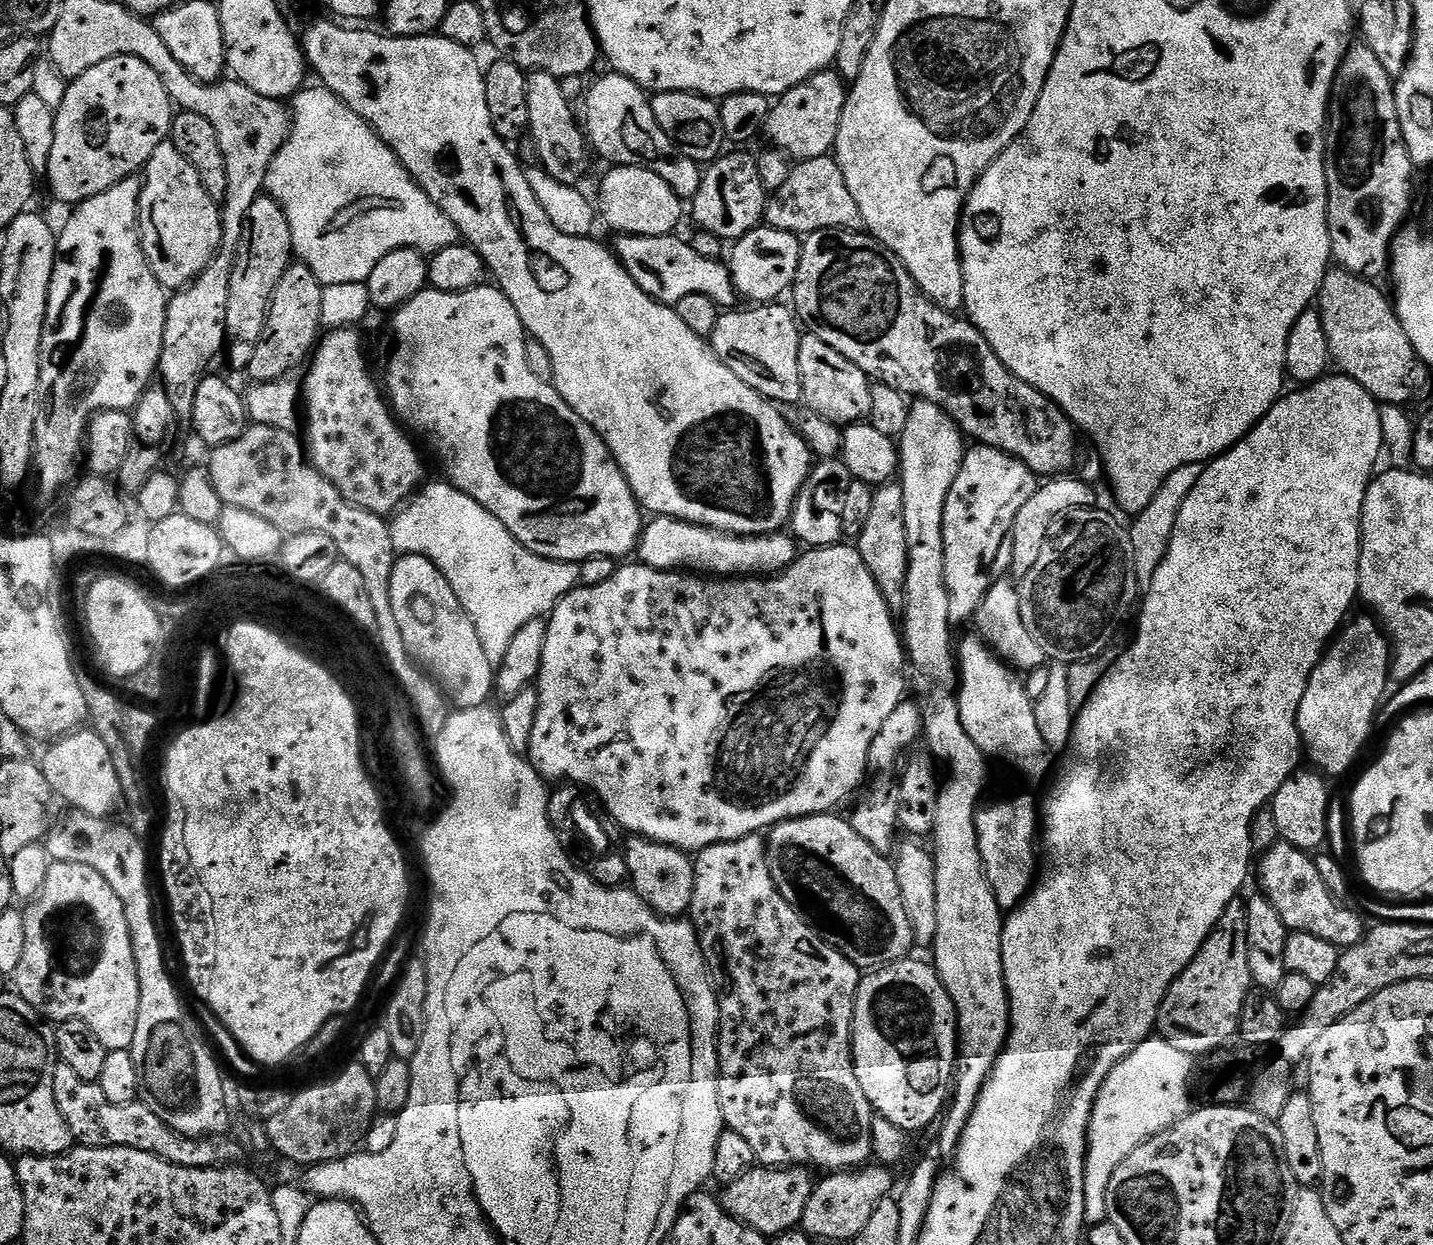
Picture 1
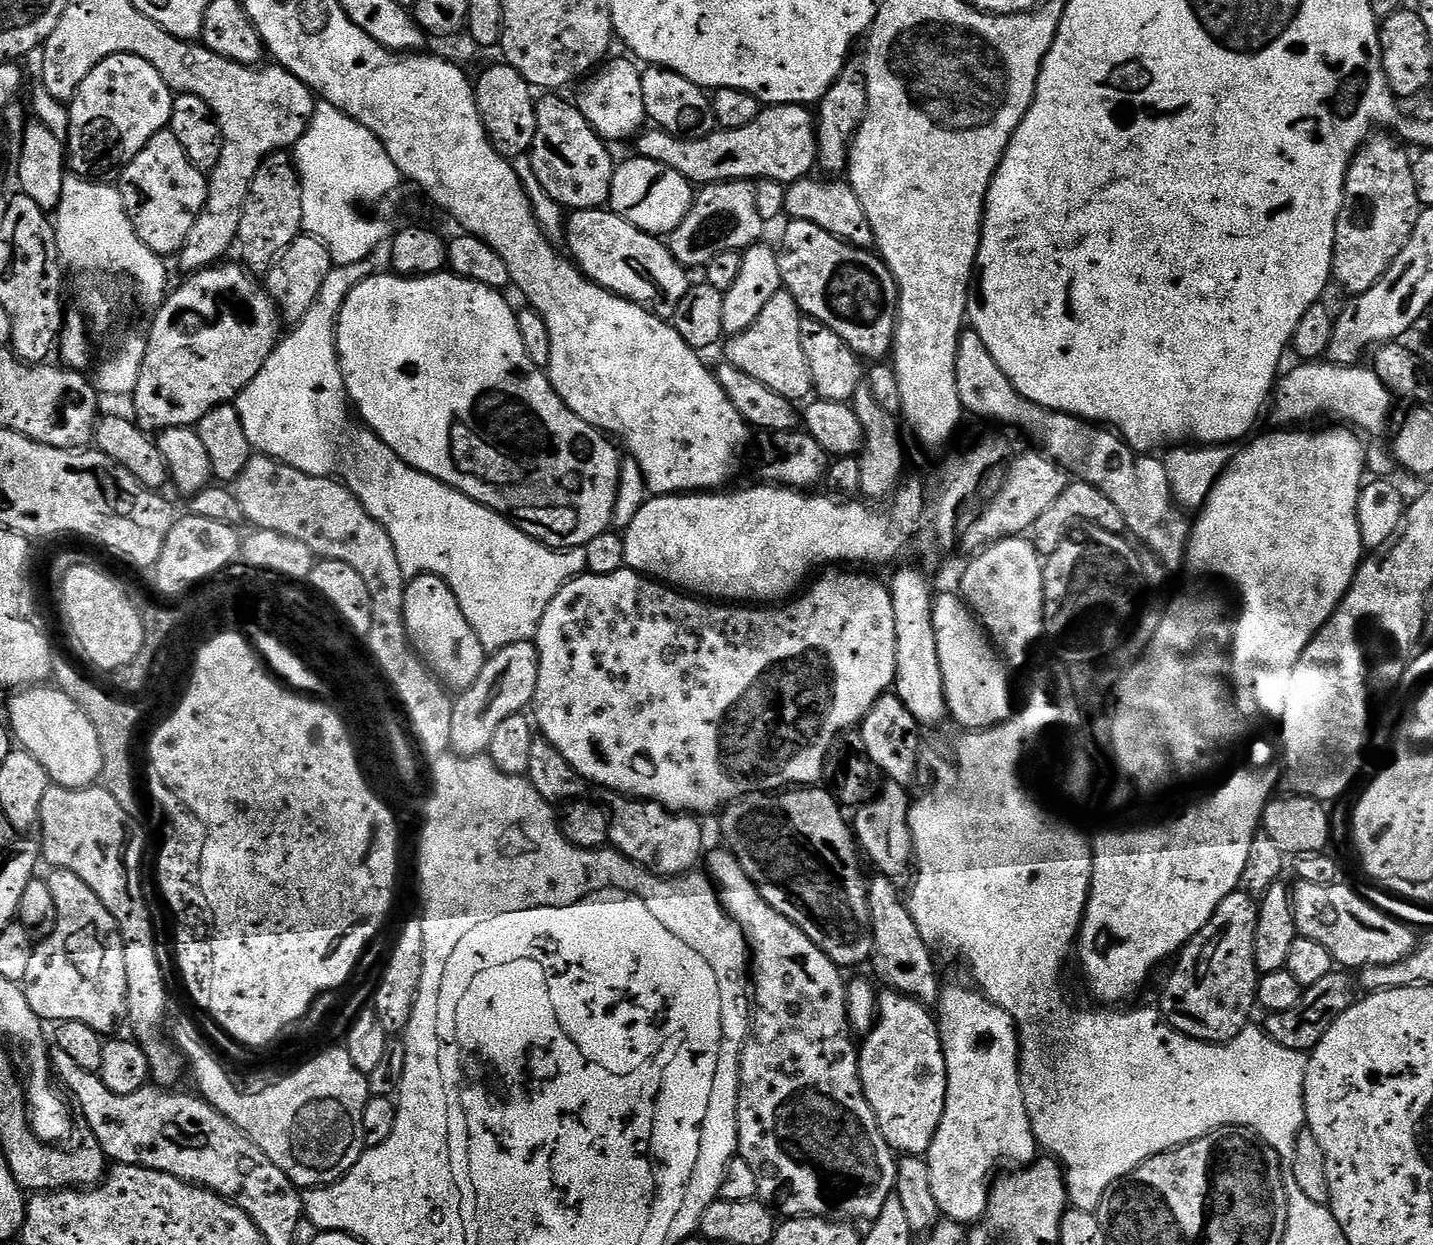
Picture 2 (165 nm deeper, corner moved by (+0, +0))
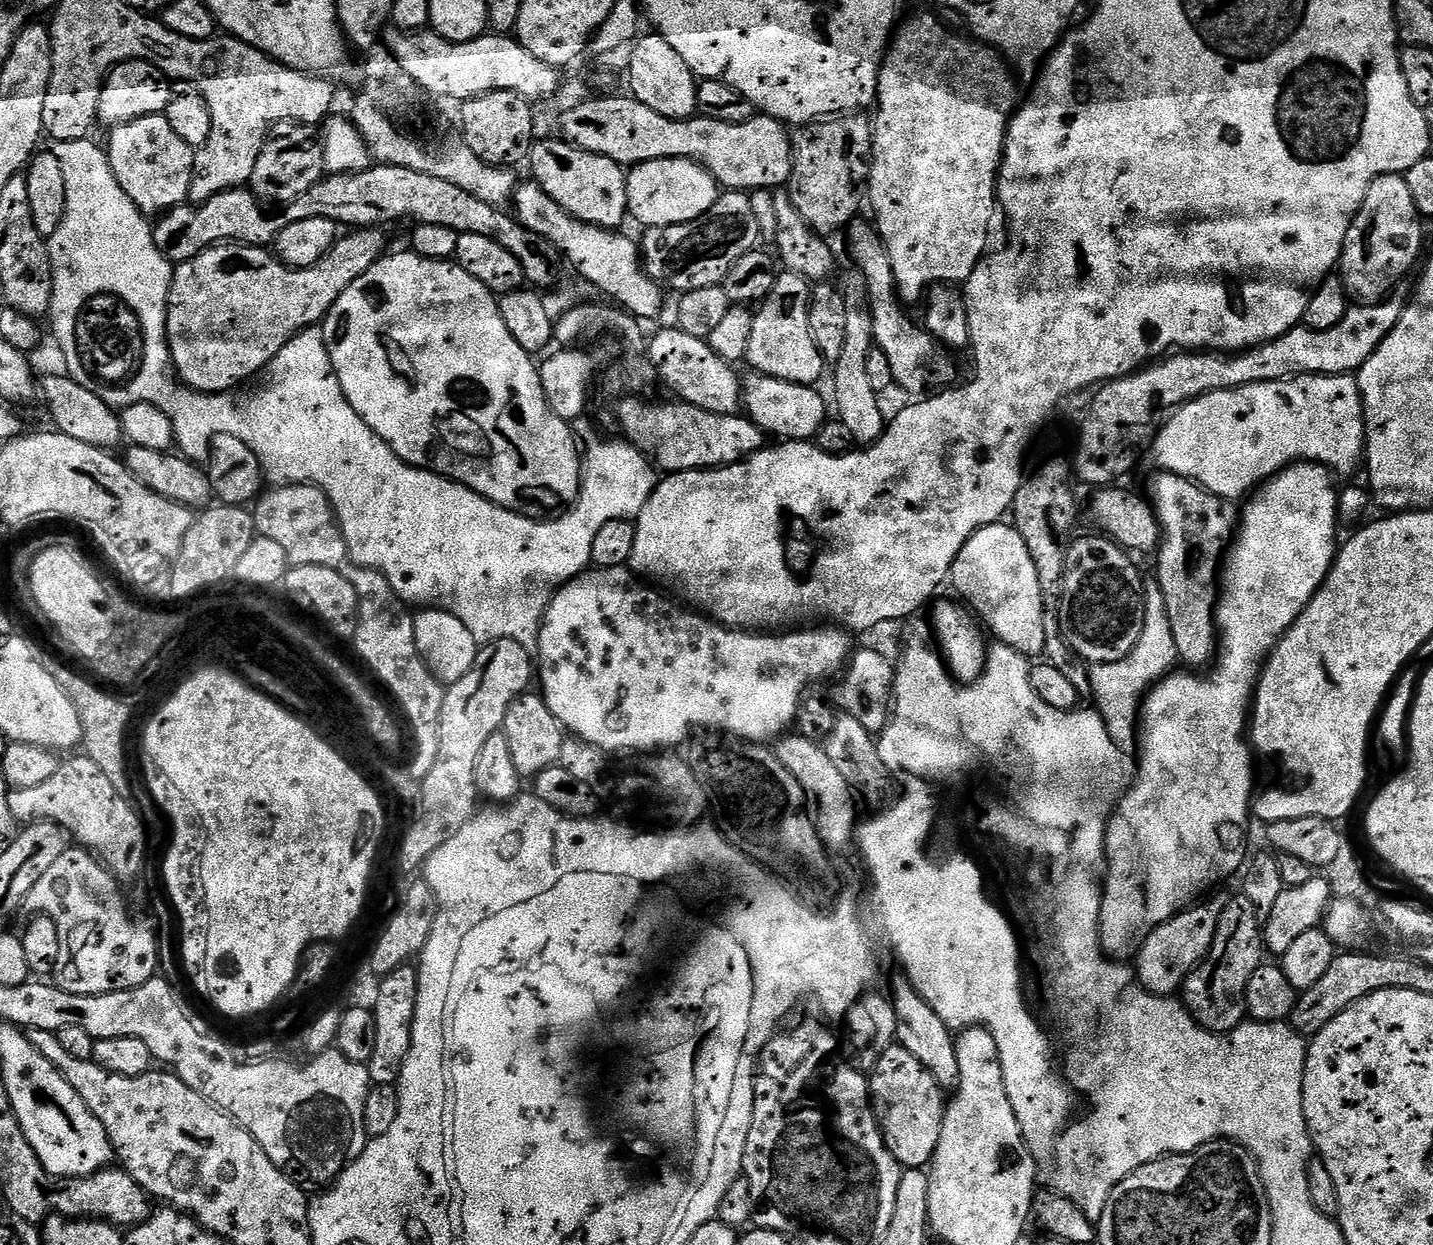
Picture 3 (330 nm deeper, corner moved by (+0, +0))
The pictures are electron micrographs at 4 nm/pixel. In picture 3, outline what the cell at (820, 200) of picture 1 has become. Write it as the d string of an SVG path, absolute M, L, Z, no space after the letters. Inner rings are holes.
M857 218L847 229L847 236L848 244L852 247L852 256L856 259L857 266L864 271L864 278L868 282L867 299L872 310L872 325L876 335L874 344L886 354L890 362L895 387L905 388L912 398L920 398L923 392L936 394L941 390L951 389L957 383L956 360L952 357L955 355L933 338L927 328L917 321L916 325L904 313L905 305L898 295L894 270L890 266L888 252L884 249L884 239L877 232L875 223L868 221L867 224L864 218Z

